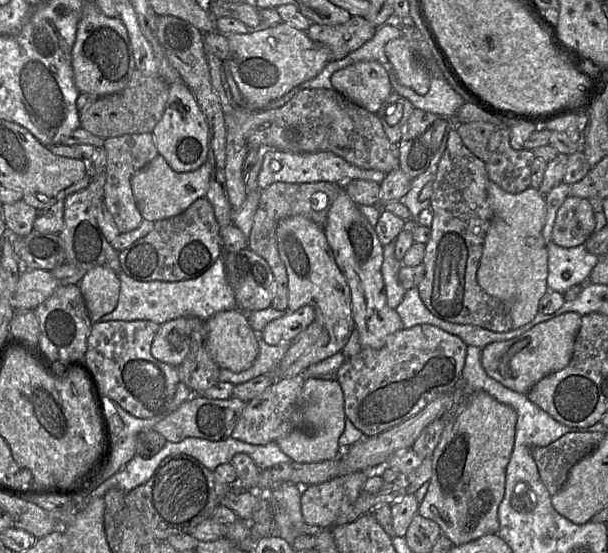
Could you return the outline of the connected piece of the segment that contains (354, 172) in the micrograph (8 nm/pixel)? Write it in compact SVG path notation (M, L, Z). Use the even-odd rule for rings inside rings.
M263 151L262 169L258 176L258 190L267 189L274 183L288 184L305 184L317 182L336 183L341 187L357 179L373 181L380 184L385 177L385 173L377 170L361 169L345 161L343 158L333 154L332 152L315 152L315 153L287 153L282 151ZM279 161L281 169L278 172L273 172L270 169L271 162Z

